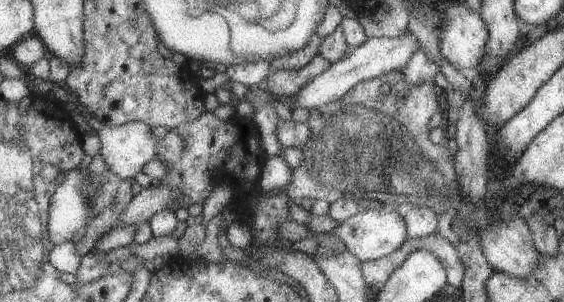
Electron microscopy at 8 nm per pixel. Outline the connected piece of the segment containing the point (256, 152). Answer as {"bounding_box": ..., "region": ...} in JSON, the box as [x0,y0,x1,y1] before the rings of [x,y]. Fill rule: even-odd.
{"bounding_box":[156,112,291,246],"region":[[[208,112],[196,121],[170,129],[163,139],[158,140],[156,157],[165,162],[168,168],[166,175],[157,182],[170,186],[177,197],[176,204],[169,208],[171,210],[188,208],[195,203],[204,204],[214,186],[229,181],[234,189],[229,207],[237,209],[237,221],[249,224],[252,232],[251,246],[256,242],[269,242],[280,237],[278,226],[285,219],[291,219],[291,199],[285,193],[273,195],[272,192],[261,193],[258,190],[258,178],[268,156],[253,121],[245,123],[237,115],[230,121],[222,121],[214,113]]]}

